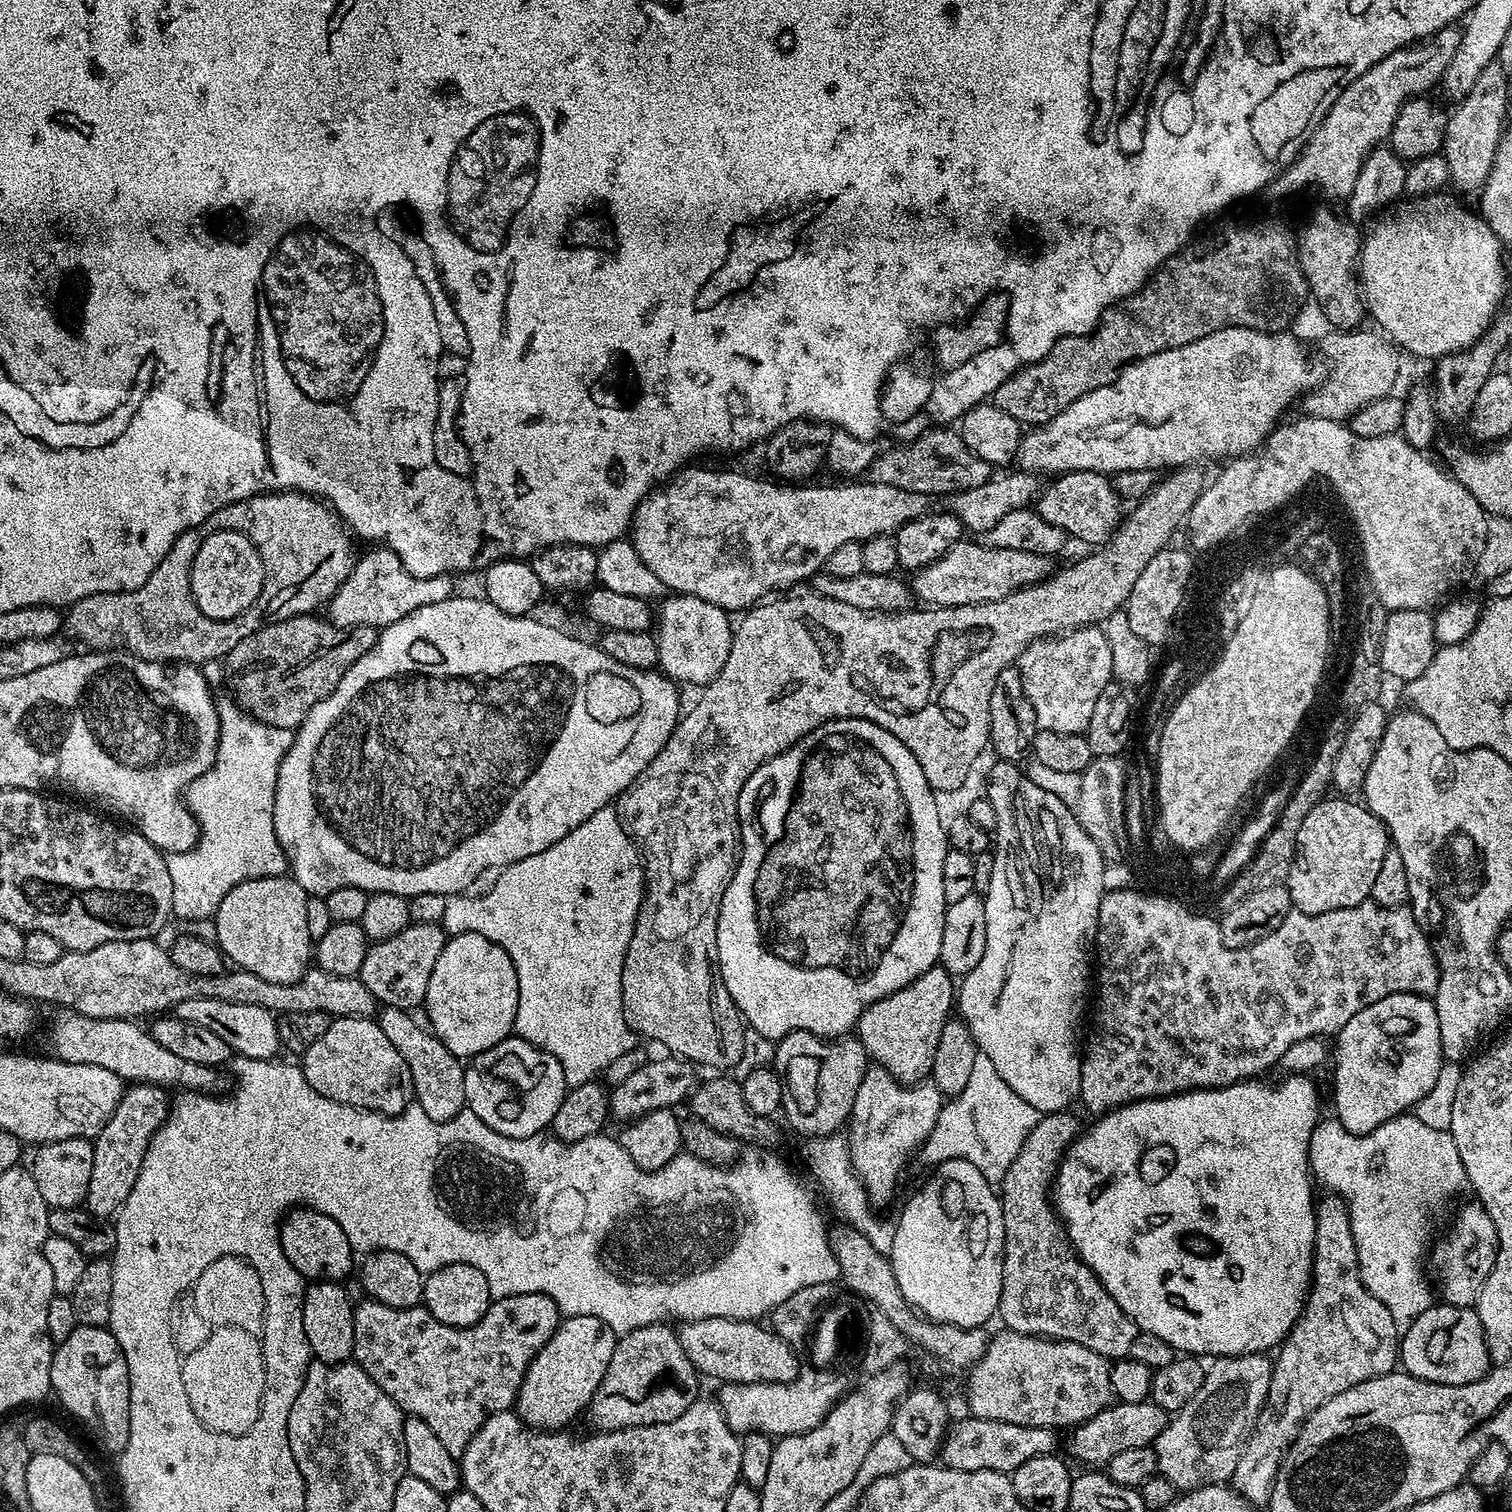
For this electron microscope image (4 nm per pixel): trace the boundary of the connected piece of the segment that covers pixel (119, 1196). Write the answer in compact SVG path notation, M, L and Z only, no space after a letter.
M132 1082L120 1093L120 1100L110 1114L108 1121L95 1133L93 1148L93 1169L86 1199L86 1208L93 1217L111 1217L119 1212L126 1193L132 1189L144 1155L148 1153L148 1144L170 1111L169 1093L154 1084Z

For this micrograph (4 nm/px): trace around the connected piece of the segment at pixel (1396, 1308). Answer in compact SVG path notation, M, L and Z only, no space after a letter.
M1405 1114L1396 1116L1390 1122L1386 1122L1382 1126L1378 1126L1374 1130L1370 1130L1366 1134L1354 1134L1350 1130L1346 1130L1346 1126L1342 1126L1339 1120L1335 1118L1321 1119L1316 1125L1316 1129L1310 1134L1310 1146L1308 1147L1308 1166L1310 1176L1317 1185L1320 1184L1333 1196L1341 1196L1344 1204L1348 1207L1350 1214L1350 1230L1354 1234L1354 1246L1358 1250L1358 1266L1360 1267L1360 1277L1366 1286L1366 1290L1370 1290L1370 1294L1374 1294L1374 1298L1378 1298L1378 1302L1382 1302L1382 1306L1386 1306L1386 1310L1390 1310L1390 1318L1394 1318L1396 1327L1404 1330L1409 1324L1413 1324L1417 1318L1434 1303L1434 1288L1428 1285L1428 1280L1424 1277L1424 1264L1426 1268L1426 1253L1430 1248L1430 1239L1428 1240L1428 1231L1432 1228L1432 1215L1439 1210L1443 1204L1448 1204L1460 1191L1465 1191L1466 1177L1464 1167L1462 1166L1462 1158L1458 1158L1458 1146L1454 1146L1454 1138L1452 1133L1442 1130L1433 1130L1431 1126L1426 1126L1422 1122L1418 1122L1418 1118L1414 1114Z

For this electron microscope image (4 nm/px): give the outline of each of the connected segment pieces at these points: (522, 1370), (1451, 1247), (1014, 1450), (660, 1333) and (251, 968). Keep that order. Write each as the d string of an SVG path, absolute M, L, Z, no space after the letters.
M518 1294L493 1300L488 1313L469 1328L446 1326L423 1306L395 1308L371 1298L361 1301L352 1310L351 1359L367 1376L376 1376L376 1384L400 1407L401 1413L430 1426L447 1453L455 1458L464 1455L476 1431L490 1417L515 1405L527 1368L562 1321L558 1306L546 1294Z
M1479 1202L1464 1204L1452 1220L1452 1233L1433 1243L1430 1248L1430 1264L1436 1267L1436 1276L1440 1279L1438 1292L1443 1303L1453 1304L1459 1308L1475 1305L1482 1294L1482 1286L1496 1261L1496 1252L1500 1249L1498 1230L1490 1214Z
M972 1414L967 1418L969 1420L960 1420L957 1424L955 1421L944 1436L944 1445L940 1447L939 1459L945 1468L953 1468L963 1472L994 1470L995 1472L1011 1474L1014 1470L1018 1470L1018 1466L1022 1466L1022 1462L1030 1462L1030 1458L1038 1458L1039 1456L1050 1456L1057 1451L1057 1429L1043 1428L1042 1426L1014 1426L1014 1422L994 1422L980 1414Z
M647 1324L617 1339L610 1364L586 1409L596 1432L674 1422L701 1395L701 1377L686 1358L677 1329L666 1325Z
M286 874L236 884L221 897L212 916L217 947L235 967L268 982L297 981L309 967L314 946L306 926L308 898L295 877Z

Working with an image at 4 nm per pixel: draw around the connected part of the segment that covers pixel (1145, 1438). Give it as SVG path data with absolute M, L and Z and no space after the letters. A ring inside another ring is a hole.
M1151 1399L1128 1404L1113 1402L1085 1424L1077 1424L1067 1433L1068 1452L1076 1460L1088 1464L1084 1466L1106 1466L1114 1454L1134 1450L1137 1446L1155 1445L1158 1434L1166 1430L1170 1416L1163 1412ZM1100 1464L1100 1465L1098 1465Z

